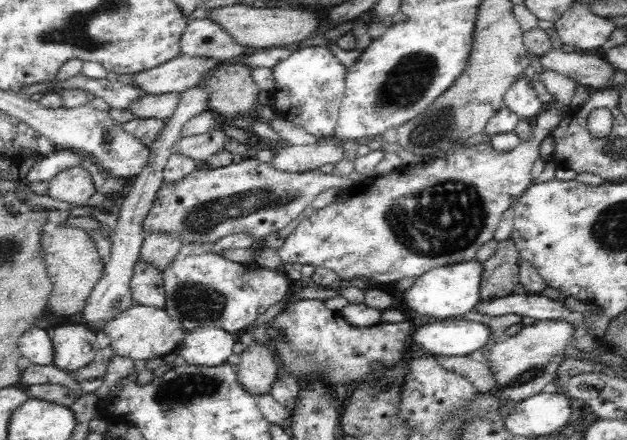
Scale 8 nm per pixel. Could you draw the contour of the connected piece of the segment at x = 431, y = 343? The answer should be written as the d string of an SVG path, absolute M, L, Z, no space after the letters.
M449 318L437 321L437 323L431 323L431 325L425 325L425 327L419 327L409 341L413 341L413 345L422 347L426 354L477 356L490 343L490 339L491 328L489 326L464 320L463 318Z

